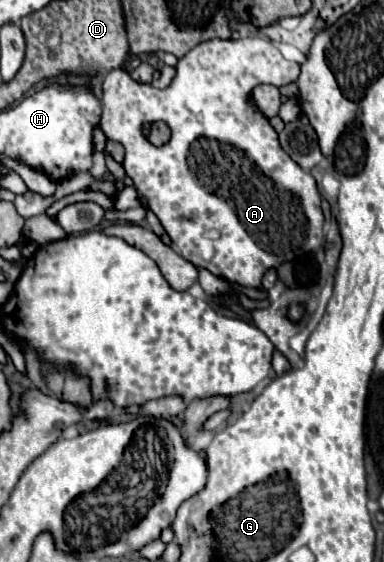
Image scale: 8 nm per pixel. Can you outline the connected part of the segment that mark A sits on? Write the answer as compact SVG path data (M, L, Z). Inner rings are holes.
M249 37L199 43L179 59L177 75L167 89L137 83L125 69L109 71L103 81L101 129L107 139L119 141L125 147L125 173L143 195L147 209L159 217L183 259L191 261L197 269L207 269L241 287L263 289L261 279L271 267L293 261L303 251L317 253L325 247L325 219L317 181L281 149L269 119L251 101L251 89L255 85L269 83L280 88L293 83L297 77L299 65L287 61L273 41ZM145 121L165 121L171 129L169 143L163 147L151 145L141 133Z

